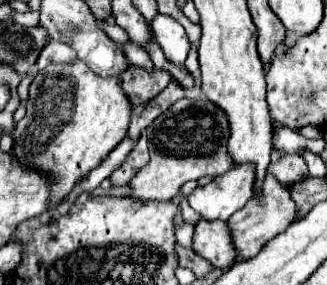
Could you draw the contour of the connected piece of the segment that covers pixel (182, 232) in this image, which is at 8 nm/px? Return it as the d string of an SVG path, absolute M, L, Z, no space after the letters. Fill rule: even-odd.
M182 223L176 229L176 241L180 241L182 247L186 247L186 249L192 249L192 235L194 235L194 227L192 225Z

